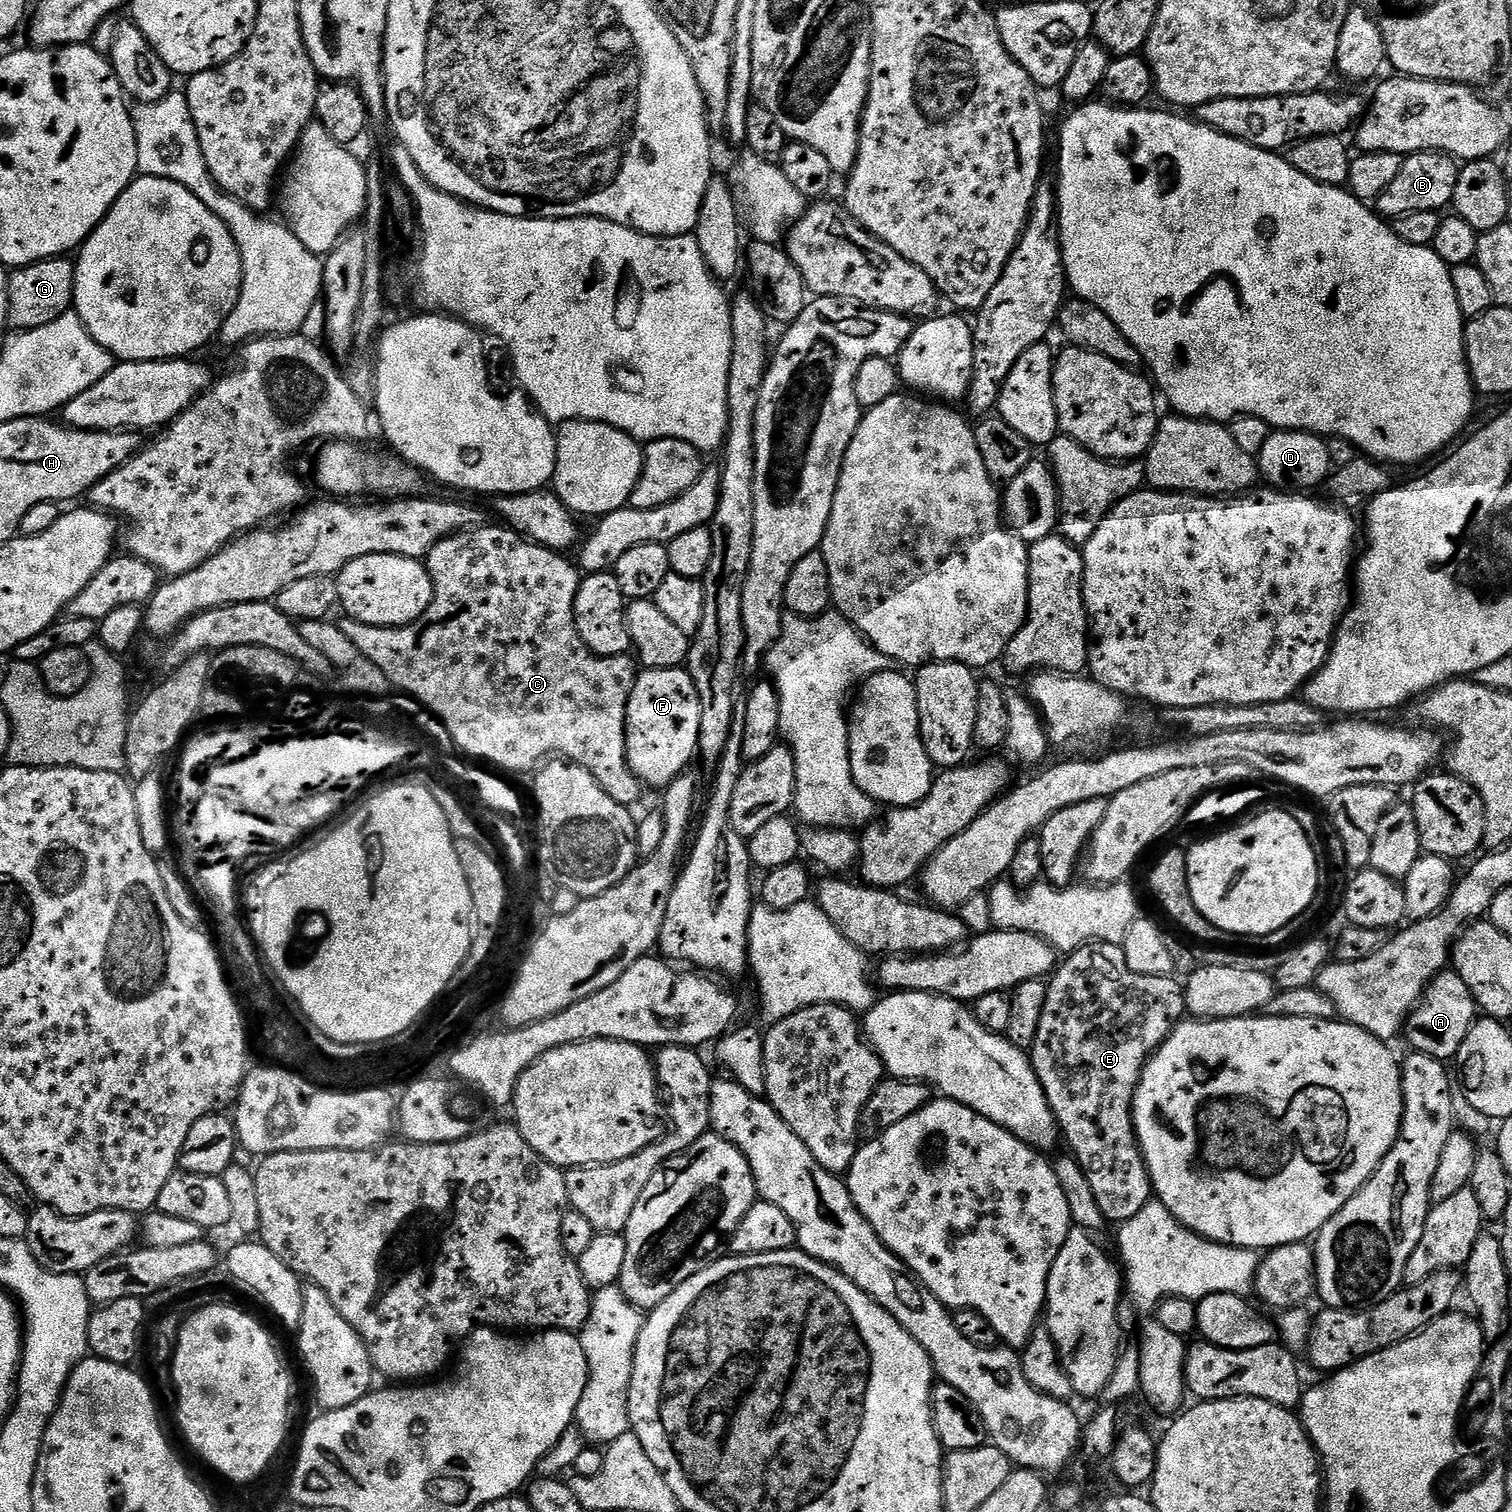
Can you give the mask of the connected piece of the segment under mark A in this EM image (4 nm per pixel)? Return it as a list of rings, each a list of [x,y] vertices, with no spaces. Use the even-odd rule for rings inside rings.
[[[1454,970],[1439,972],[1424,991],[1420,1003],[1408,1016],[1406,1037],[1409,1049],[1435,1060],[1451,1061],[1458,1054],[1462,1042],[1466,1042],[1466,1034],[1470,1034],[1477,1019],[1478,1009],[1475,998],[1470,994],[1470,986],[1466,986],[1466,982],[1462,982]]]

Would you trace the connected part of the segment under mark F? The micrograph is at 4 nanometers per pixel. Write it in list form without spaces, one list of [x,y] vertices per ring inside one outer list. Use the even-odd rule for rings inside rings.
[[[683,667],[679,668],[644,668],[637,675],[634,690],[628,699],[626,708],[626,750],[628,765],[641,785],[663,790],[673,784],[683,772],[689,771],[688,764],[698,756],[700,746],[700,727],[702,710],[698,690],[692,681],[692,675]]]

